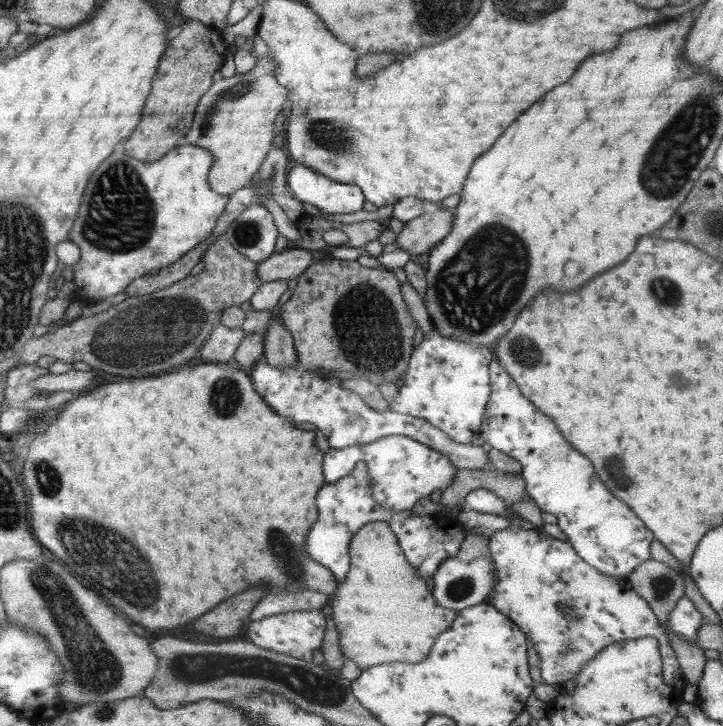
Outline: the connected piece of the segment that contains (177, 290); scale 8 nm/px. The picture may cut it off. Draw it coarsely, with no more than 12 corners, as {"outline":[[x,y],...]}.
{"outline":[[224,235],[204,268],[33,336],[98,372],[166,374],[262,283]]}

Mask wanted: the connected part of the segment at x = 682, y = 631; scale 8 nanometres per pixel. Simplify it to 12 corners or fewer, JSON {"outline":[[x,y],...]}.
{"outline":[[686,596],[669,612],[667,628],[696,642],[704,618]]}

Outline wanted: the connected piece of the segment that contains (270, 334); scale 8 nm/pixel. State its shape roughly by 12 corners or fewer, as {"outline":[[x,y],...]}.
{"outline":[[277,317],[265,333],[263,357],[280,369],[298,363],[293,336]]}

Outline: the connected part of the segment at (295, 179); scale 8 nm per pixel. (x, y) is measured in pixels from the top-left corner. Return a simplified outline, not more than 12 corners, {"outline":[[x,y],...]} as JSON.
{"outline":[[297,163],[287,174],[296,200],[327,214],[358,212],[358,185]]}

